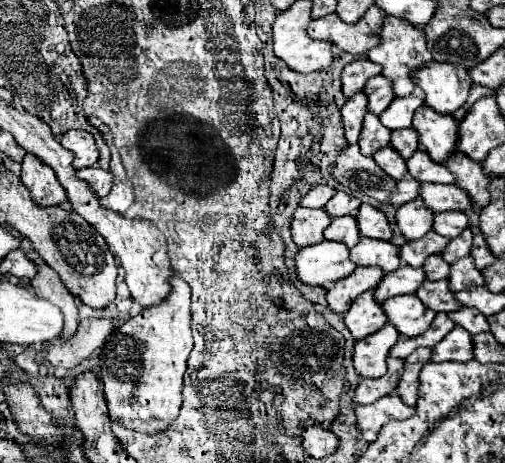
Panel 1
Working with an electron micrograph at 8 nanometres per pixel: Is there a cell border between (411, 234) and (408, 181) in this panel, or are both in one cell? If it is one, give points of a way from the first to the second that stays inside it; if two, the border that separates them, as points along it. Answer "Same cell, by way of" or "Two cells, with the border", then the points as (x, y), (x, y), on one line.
Two cells, with the border (397, 209), (399, 209), (403, 204), (406, 204), (407, 202), (412, 202), (413, 200), (419, 199), (420, 197)

